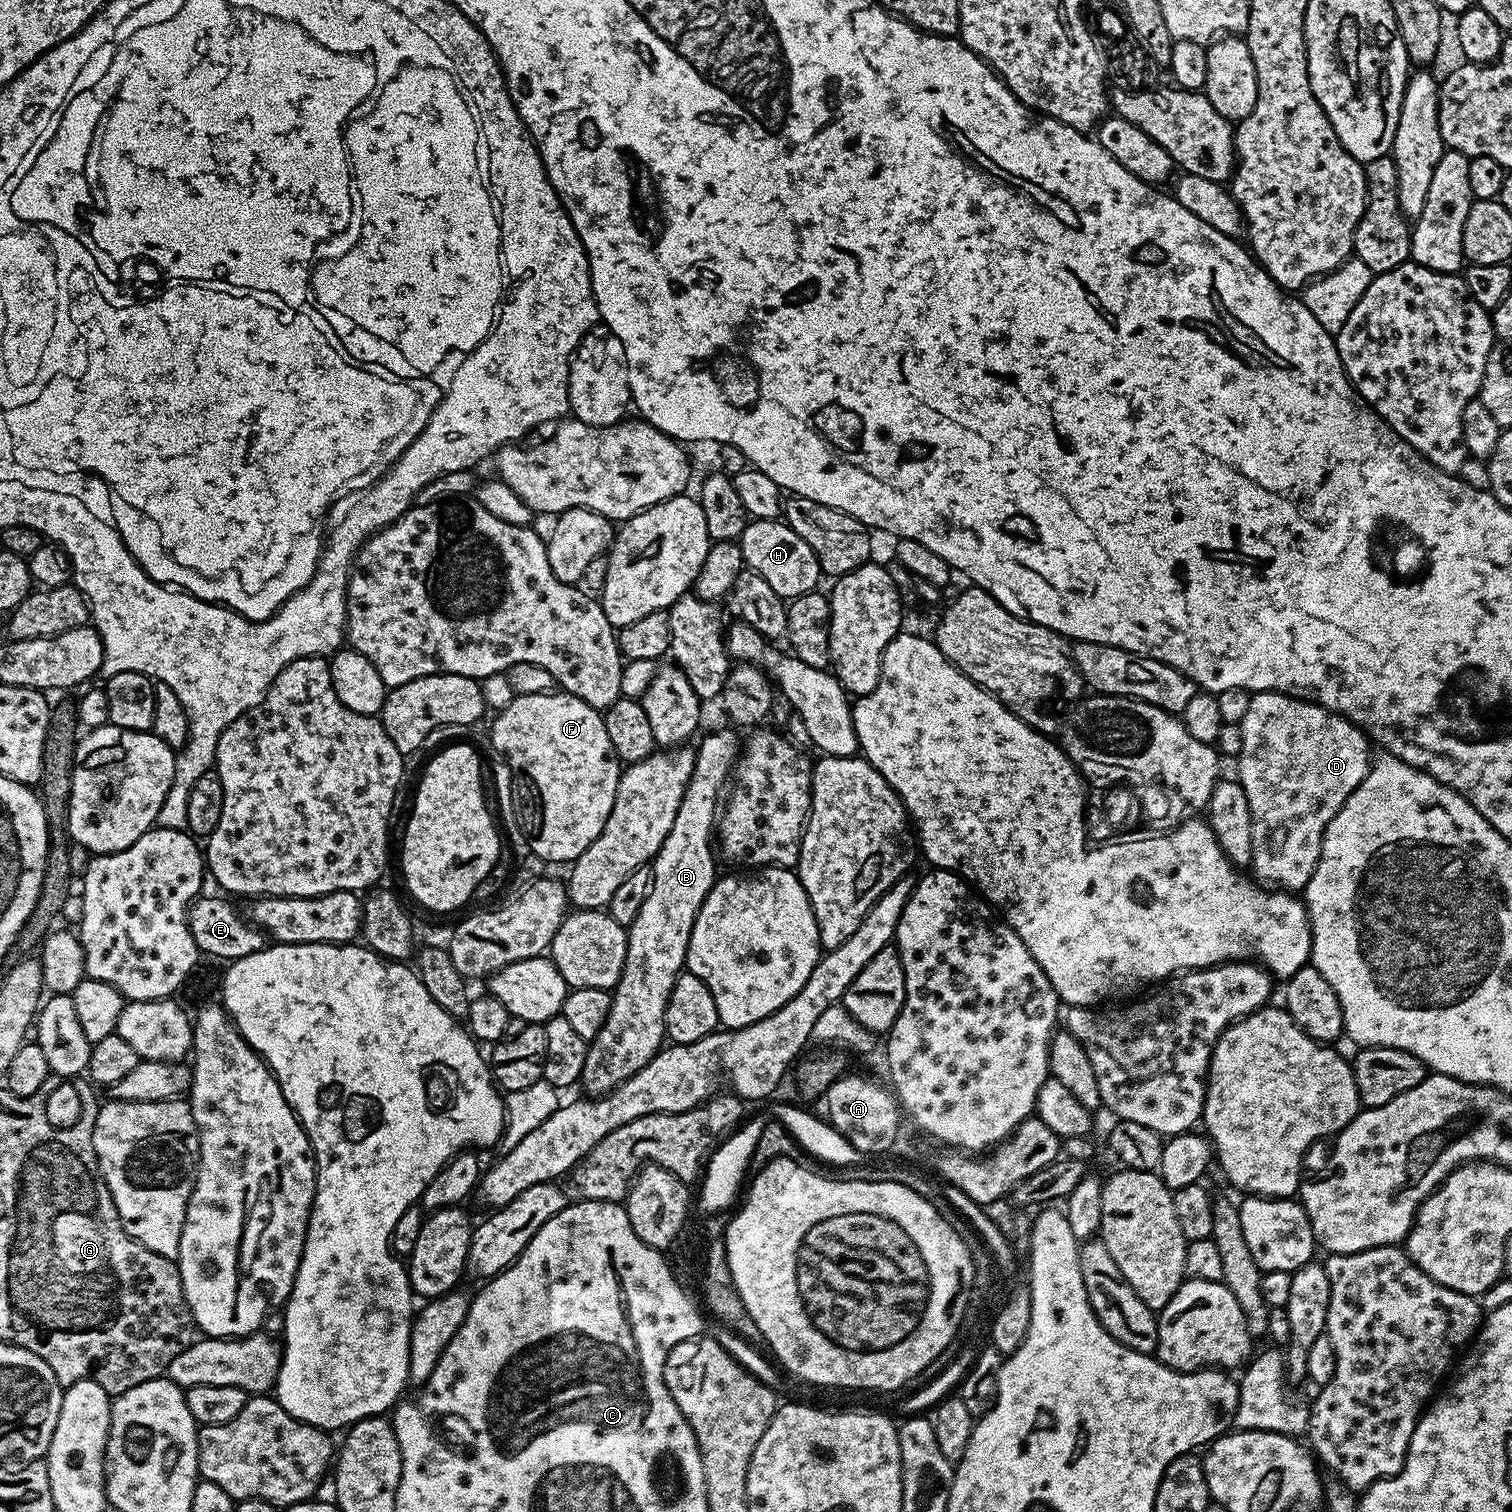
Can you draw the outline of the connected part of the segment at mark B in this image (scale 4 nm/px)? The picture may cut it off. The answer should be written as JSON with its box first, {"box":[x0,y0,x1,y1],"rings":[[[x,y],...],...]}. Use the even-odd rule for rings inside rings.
{"box":[582,728,742,1097],"rings":[[[728,728],[710,733],[701,742],[700,748],[695,749],[696,765],[678,806],[674,826],[670,826],[670,834],[666,834],[651,861],[650,898],[642,902],[638,918],[634,918],[627,929],[628,949],[626,962],[622,966],[622,978],[612,992],[612,1005],[602,1030],[598,1030],[589,1043],[586,1066],[582,1066],[582,1088],[588,1091],[585,1093],[589,1097],[605,1096],[626,1082],[626,1078],[638,1074],[638,1070],[642,1070],[642,1066],[646,1066],[646,1062],[650,1062],[650,1058],[654,1058],[665,1043],[664,1011],[676,979],[686,968],[690,930],[706,894],[710,894],[718,879],[718,856],[714,851],[718,801],[742,752],[741,737],[736,737],[731,732],[733,729]]]}

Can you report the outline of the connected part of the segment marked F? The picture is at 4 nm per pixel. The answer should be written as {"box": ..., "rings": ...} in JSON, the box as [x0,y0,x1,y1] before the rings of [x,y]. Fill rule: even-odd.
{"box":[492,690,622,865],"rings":[[[553,690],[551,692],[543,692],[542,694],[526,694],[525,696],[513,695],[510,706],[506,706],[502,711],[495,713],[496,721],[492,724],[492,744],[501,752],[503,759],[507,761],[513,769],[521,768],[526,775],[532,779],[532,784],[536,787],[536,792],[540,795],[540,808],[544,813],[540,816],[540,829],[536,832],[536,837],[531,837],[531,855],[542,858],[549,865],[564,864],[575,862],[583,852],[590,846],[590,842],[594,842],[594,838],[598,838],[598,834],[602,834],[602,826],[606,826],[606,818],[610,818],[610,810],[614,806],[614,798],[618,790],[618,782],[620,781],[620,773],[622,771],[621,761],[612,755],[612,747],[610,746],[610,734],[606,734],[606,726],[601,709],[590,706],[582,698],[578,698],[574,694],[563,690]]]}

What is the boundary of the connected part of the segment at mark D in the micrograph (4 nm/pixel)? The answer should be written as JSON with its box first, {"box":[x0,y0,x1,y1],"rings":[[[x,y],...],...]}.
{"box":[1238,692,1374,893],"rings":[[[1258,692],[1249,698],[1245,717],[1239,722],[1242,750],[1238,757],[1238,779],[1250,802],[1251,871],[1257,881],[1276,890],[1299,893],[1310,882],[1318,866],[1326,826],[1354,794],[1372,766],[1374,752],[1368,749],[1369,737],[1364,729],[1351,724],[1339,712],[1329,712],[1307,698],[1287,696],[1281,692]]]}

